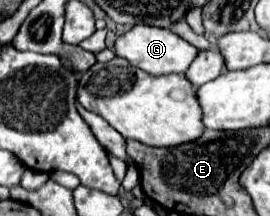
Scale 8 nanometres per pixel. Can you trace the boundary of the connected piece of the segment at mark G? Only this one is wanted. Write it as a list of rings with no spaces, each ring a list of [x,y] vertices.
[[[138,24],[116,40],[116,54],[154,76],[162,76],[162,74],[184,74],[198,56],[198,48],[180,38],[178,34],[170,32],[168,28]]]

